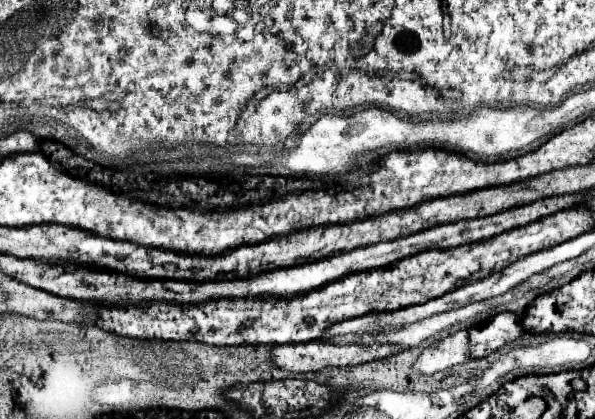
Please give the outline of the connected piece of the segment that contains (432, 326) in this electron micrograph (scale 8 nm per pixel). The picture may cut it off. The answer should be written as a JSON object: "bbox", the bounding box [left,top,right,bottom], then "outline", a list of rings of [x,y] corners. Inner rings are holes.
{"bbox":[330,302,492,348],"outline":[[[476,302],[464,308],[454,308],[442,314],[434,314],[422,322],[398,328],[398,330],[388,330],[388,332],[378,332],[378,334],[348,334],[348,336],[338,336],[332,338],[330,344],[362,344],[362,346],[372,346],[372,344],[398,344],[402,348],[414,348],[420,342],[428,340],[430,336],[458,324],[458,322],[466,322],[468,318],[472,318],[478,312],[484,312],[492,308],[492,304],[488,302]]]}

